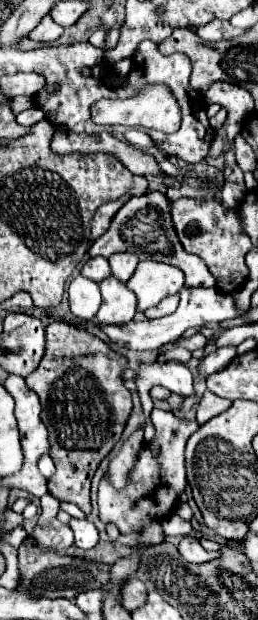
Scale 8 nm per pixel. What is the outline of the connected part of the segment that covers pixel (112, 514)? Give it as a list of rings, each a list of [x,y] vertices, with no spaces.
[[[153,409],[151,421],[157,435],[141,449],[135,469],[131,471],[131,483],[123,491],[117,491],[103,477],[99,485],[99,517],[103,523],[115,523],[121,535],[137,533],[151,521],[167,517],[173,511],[181,491],[185,491],[185,443],[199,425],[195,421],[183,421],[163,409]]]

